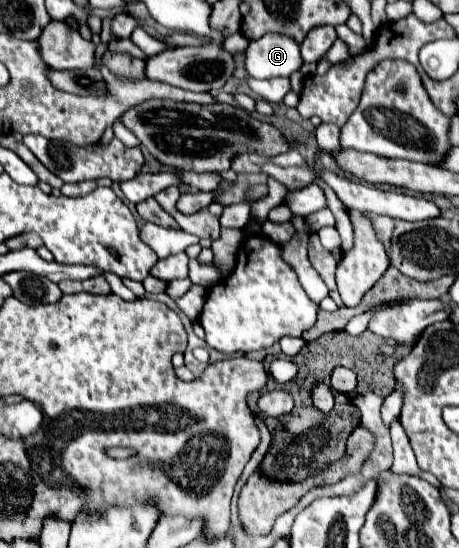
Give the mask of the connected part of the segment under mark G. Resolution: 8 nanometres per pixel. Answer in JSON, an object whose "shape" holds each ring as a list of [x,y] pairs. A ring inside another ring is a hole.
{"shape":[[[266,33],[264,37],[250,41],[244,57],[246,71],[254,79],[290,77],[304,65],[300,43],[284,33]]]}

